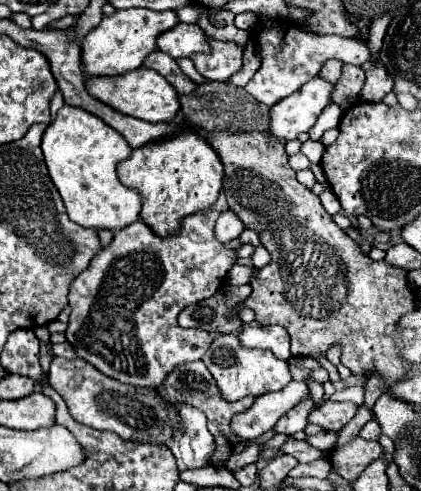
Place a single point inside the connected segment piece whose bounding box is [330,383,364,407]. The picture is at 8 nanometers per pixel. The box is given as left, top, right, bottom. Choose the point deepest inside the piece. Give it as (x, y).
(355, 394)

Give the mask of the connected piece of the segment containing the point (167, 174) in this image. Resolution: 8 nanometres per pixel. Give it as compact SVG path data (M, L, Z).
M180 128L170 138L146 142L118 164L118 178L124 186L132 186L142 194L140 218L158 234L174 234L184 216L210 208L222 188L224 168L220 156L202 134L192 128Z

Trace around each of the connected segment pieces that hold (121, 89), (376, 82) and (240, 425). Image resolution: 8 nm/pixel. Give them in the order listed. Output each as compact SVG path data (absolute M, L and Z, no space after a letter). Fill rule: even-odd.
M136 68L134 72L126 72L122 76L96 76L96 78L86 76L84 84L86 84L86 90L100 102L106 102L114 110L140 118L140 120L170 122L180 110L176 90L168 84L168 80L164 76L160 76L158 72L148 70L148 68Z
M378 66L376 70L369 70L365 73L366 82L360 94L360 97L369 102L381 102L383 98L392 90L392 80L386 74L386 70L382 66Z
M290 382L284 390L274 394L264 394L262 398L256 398L256 402L236 414L232 418L232 430L242 440L254 440L262 432L276 426L276 422L300 402L302 396L308 394L308 386L304 382Z

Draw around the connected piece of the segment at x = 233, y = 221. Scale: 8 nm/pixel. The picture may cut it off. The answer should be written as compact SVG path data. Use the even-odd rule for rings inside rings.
M226 210L216 222L214 236L218 242L230 242L230 240L238 238L242 230L244 230L244 224L238 220L238 216L234 216L234 214L230 214L230 210Z

